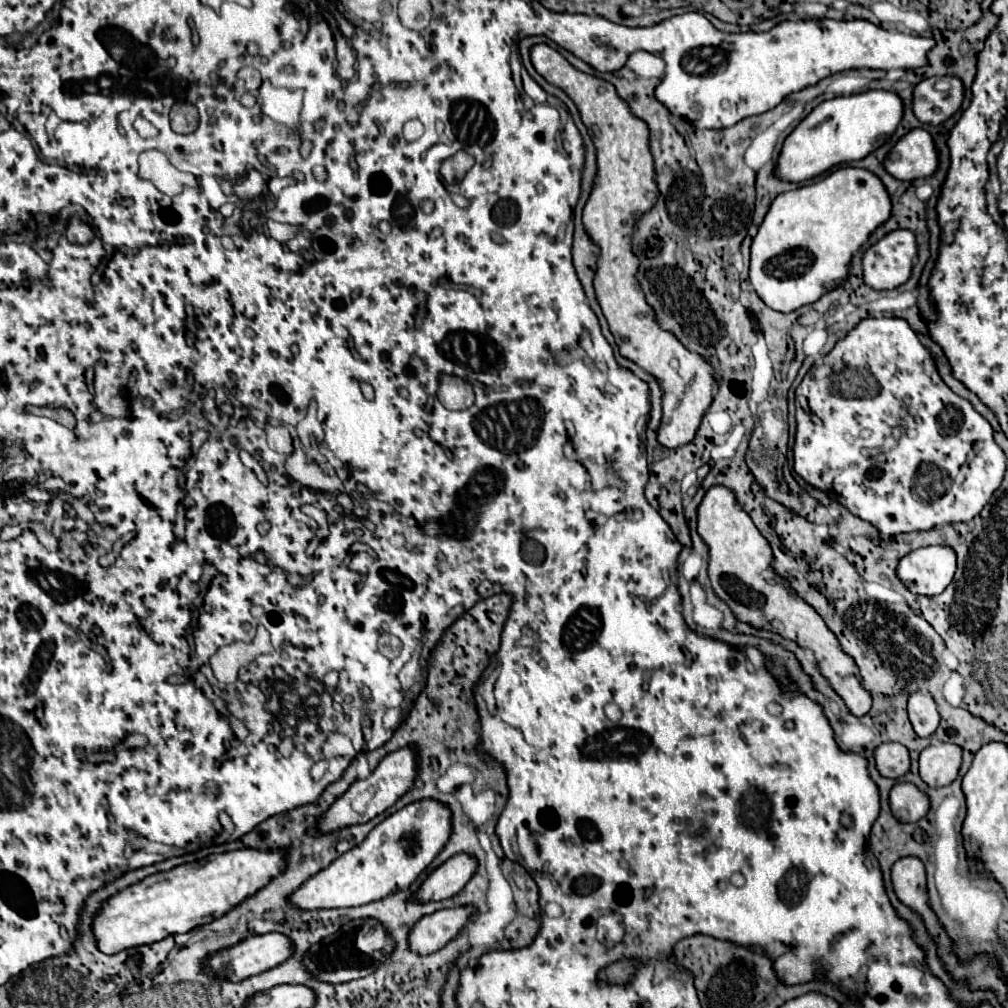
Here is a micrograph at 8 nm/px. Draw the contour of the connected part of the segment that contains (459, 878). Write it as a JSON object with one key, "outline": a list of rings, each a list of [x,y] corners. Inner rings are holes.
{"outline":[[[455,855],[437,869],[433,869],[427,879],[419,885],[419,889],[413,893],[413,901],[427,903],[427,901],[443,901],[459,893],[465,883],[475,873],[477,861],[471,855]]]}

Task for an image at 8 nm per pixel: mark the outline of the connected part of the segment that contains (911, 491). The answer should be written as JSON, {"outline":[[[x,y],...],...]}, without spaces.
{"outline":[[[889,317],[889,319],[861,319],[843,339],[837,341],[837,345],[831,349],[831,353],[823,359],[825,365],[811,369],[801,385],[795,391],[795,401],[797,401],[797,433],[795,433],[795,443],[793,443],[793,459],[795,459],[795,473],[801,475],[809,485],[815,489],[827,491],[835,495],[835,499],[847,507],[855,517],[869,521],[873,527],[877,527],[881,541],[889,541],[891,537],[899,533],[909,533],[909,531],[929,531],[937,525],[945,523],[959,523],[959,521],[971,521],[975,515],[981,513],[983,505],[991,499],[995,489],[999,489],[1003,475],[1005,475],[1005,453],[997,443],[993,441],[993,429],[987,423],[985,417],[981,417],[973,405],[959,395],[955,395],[939,377],[933,357],[929,351],[919,343],[915,331],[909,327],[905,319]]]}

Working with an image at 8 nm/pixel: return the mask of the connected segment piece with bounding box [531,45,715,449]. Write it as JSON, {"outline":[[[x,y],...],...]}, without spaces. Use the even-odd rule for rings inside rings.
{"outline":[[[549,45],[531,47],[531,63],[535,71],[551,85],[563,89],[581,113],[593,145],[597,149],[597,175],[591,195],[583,207],[583,225],[589,239],[599,247],[597,269],[593,277],[595,297],[615,337],[619,353],[657,379],[663,391],[663,417],[657,429],[657,441],[675,449],[689,443],[701,423],[703,413],[713,399],[713,367],[701,355],[687,351],[669,331],[661,331],[653,323],[653,311],[645,303],[645,295],[635,287],[637,257],[631,251],[631,233],[635,213],[645,213],[657,201],[657,183],[653,183],[653,157],[649,155],[649,129],[637,119],[615,87],[603,79],[577,71],[567,59]]]}

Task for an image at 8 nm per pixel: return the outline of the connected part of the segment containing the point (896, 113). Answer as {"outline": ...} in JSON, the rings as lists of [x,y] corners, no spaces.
{"outline":[[[865,91],[823,101],[787,135],[773,173],[781,181],[801,183],[841,163],[859,161],[893,135],[901,117],[903,103],[893,91]]]}

